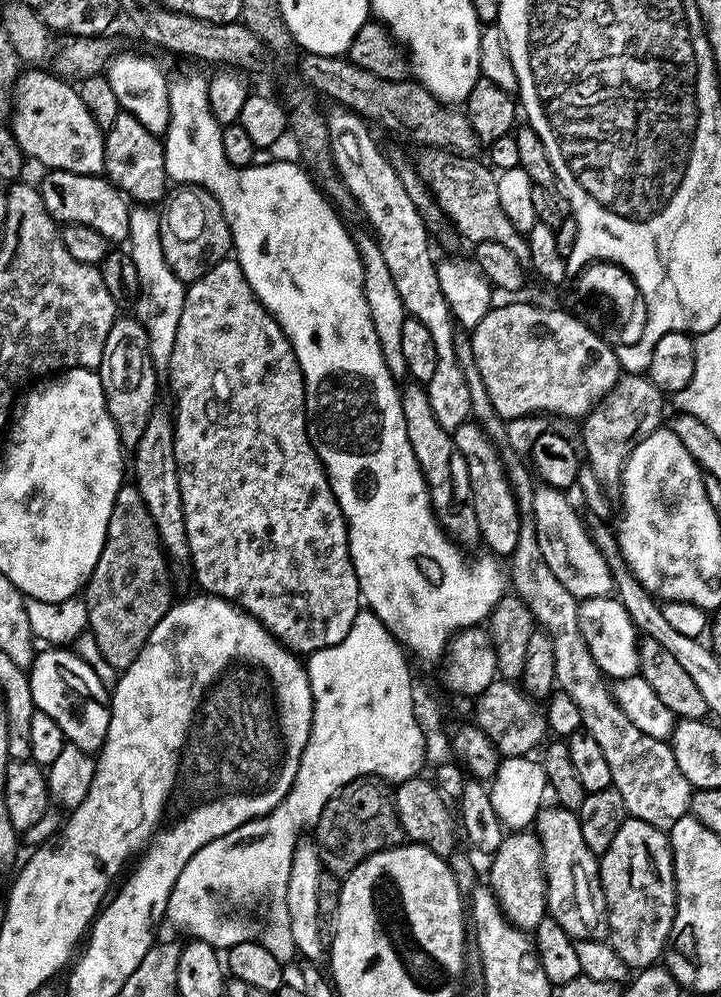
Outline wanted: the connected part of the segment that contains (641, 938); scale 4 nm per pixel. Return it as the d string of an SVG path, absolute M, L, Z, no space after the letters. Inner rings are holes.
M626 818L618 830L610 850L606 850L598 860L600 890L604 893L603 907L606 911L608 926L607 939L612 949L628 964L629 969L649 968L663 957L664 946L674 922L676 913L676 879L672 869L672 848L668 844L668 833L665 829L650 826L635 818Z

